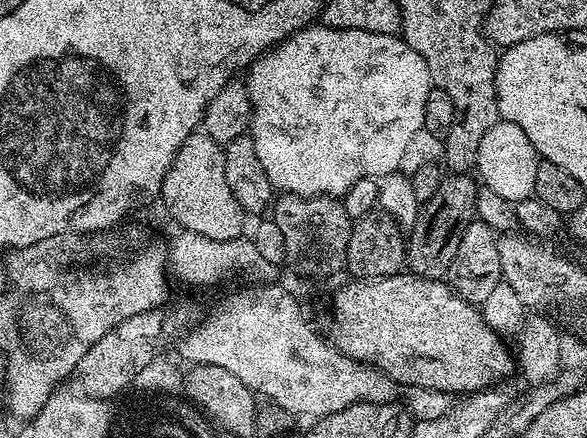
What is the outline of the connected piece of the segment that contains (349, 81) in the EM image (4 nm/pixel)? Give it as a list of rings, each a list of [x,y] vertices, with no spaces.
[[[314,24],[295,32],[285,42],[274,46],[272,50],[266,50],[254,60],[248,67],[247,85],[251,96],[251,108],[253,109],[253,121],[251,123],[251,137],[255,144],[255,152],[263,163],[263,172],[267,172],[267,180],[271,180],[274,191],[281,194],[298,194],[304,198],[314,198],[316,194],[328,194],[330,196],[343,196],[355,184],[355,180],[364,178],[376,178],[378,180],[387,174],[392,174],[397,166],[405,158],[409,145],[417,138],[417,133],[422,133],[425,121],[423,120],[423,108],[427,108],[427,96],[431,89],[429,81],[429,69],[415,52],[406,44],[404,38],[397,34],[380,34],[379,32],[363,32],[351,28],[331,28]]]

